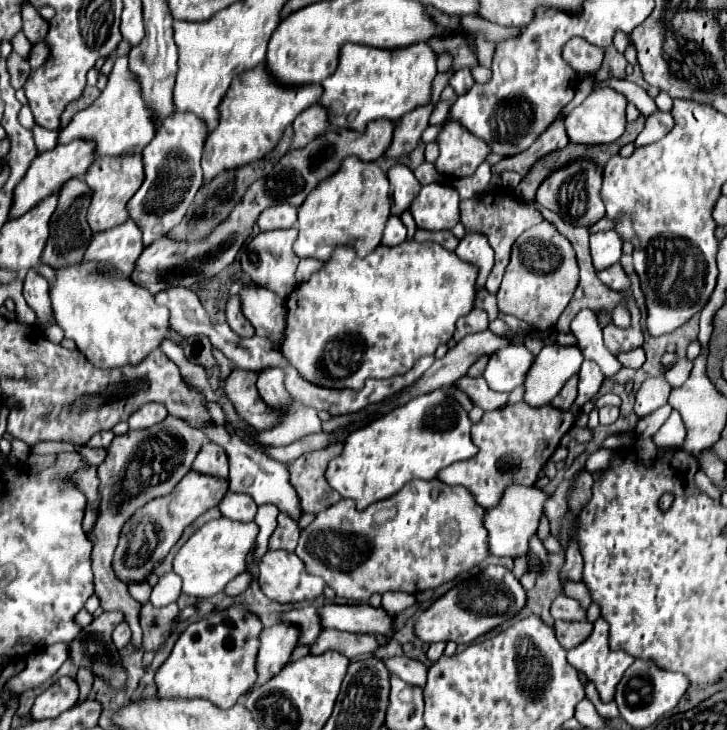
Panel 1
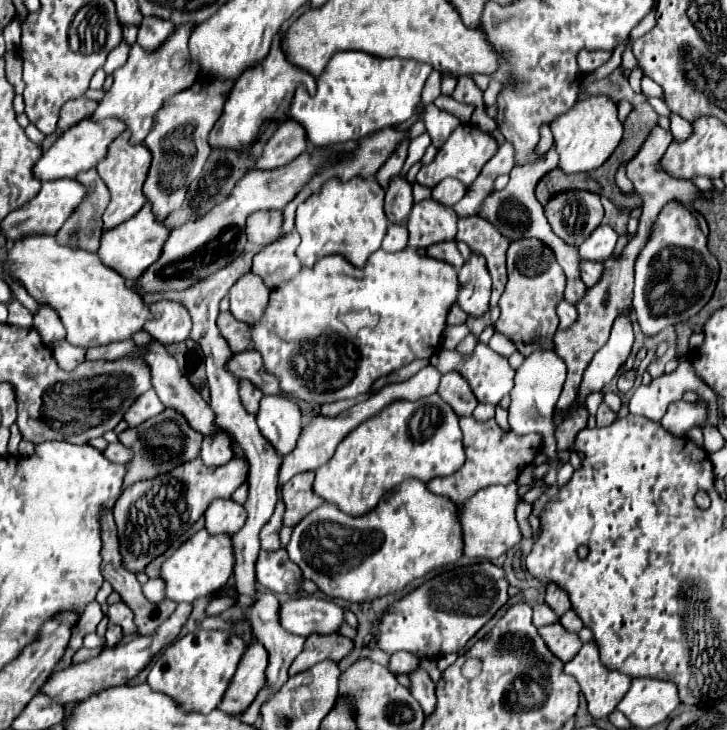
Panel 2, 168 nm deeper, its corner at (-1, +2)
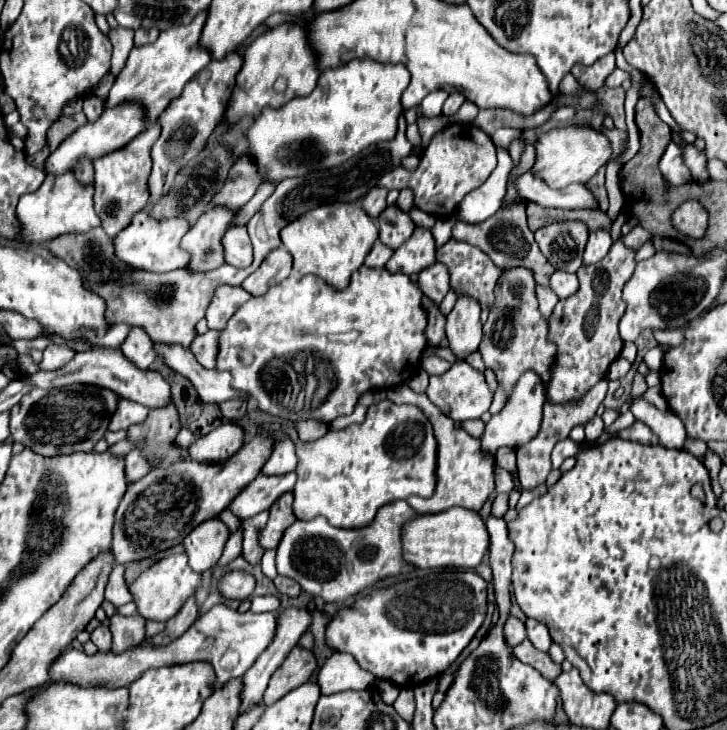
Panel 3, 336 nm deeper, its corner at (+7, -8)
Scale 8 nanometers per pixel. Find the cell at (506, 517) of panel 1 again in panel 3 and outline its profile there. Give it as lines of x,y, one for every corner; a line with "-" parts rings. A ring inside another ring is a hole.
450,507
440,515
420,515
420,519
406,523
402,543
404,543
404,559
416,565
418,569
432,569
432,567
474,569
488,553
490,535
484,517
478,511
464,511
464,507

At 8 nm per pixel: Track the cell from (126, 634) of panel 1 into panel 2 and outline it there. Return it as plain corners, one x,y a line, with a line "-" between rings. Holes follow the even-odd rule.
108,623
108,631
106,631
106,647
114,647
122,641
122,629
120,625

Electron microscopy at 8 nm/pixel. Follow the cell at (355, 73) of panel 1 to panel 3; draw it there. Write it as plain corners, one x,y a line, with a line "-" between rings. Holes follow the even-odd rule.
352,59
338,69
322,71
316,89
306,97
294,97
280,109
264,109
262,115
248,129
248,153
258,163
266,181
282,181
288,177
306,175
310,171
338,167
350,157
358,155
366,147
394,139
398,129
398,117
404,107
400,97
410,83
410,73
404,65
382,65
370,59

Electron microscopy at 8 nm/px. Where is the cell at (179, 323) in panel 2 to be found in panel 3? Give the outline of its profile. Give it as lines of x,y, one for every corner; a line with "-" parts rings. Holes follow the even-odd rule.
132,327
128,337
122,343
122,353
132,359
138,367
146,369
154,359
156,359
156,349
154,349
154,341
150,339
150,335
142,329
142,327

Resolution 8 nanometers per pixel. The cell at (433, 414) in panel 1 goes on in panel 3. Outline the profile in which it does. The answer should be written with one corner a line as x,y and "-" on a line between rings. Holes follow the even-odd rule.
388,399
372,405
364,423
350,425
342,431
328,431
324,437
312,443
296,439
298,453
298,481
294,485
294,513
298,519
326,517
330,525
342,529
360,529
372,523
376,511
396,499
408,499
410,495
430,497
436,487
436,437
432,423
412,405
396,405

